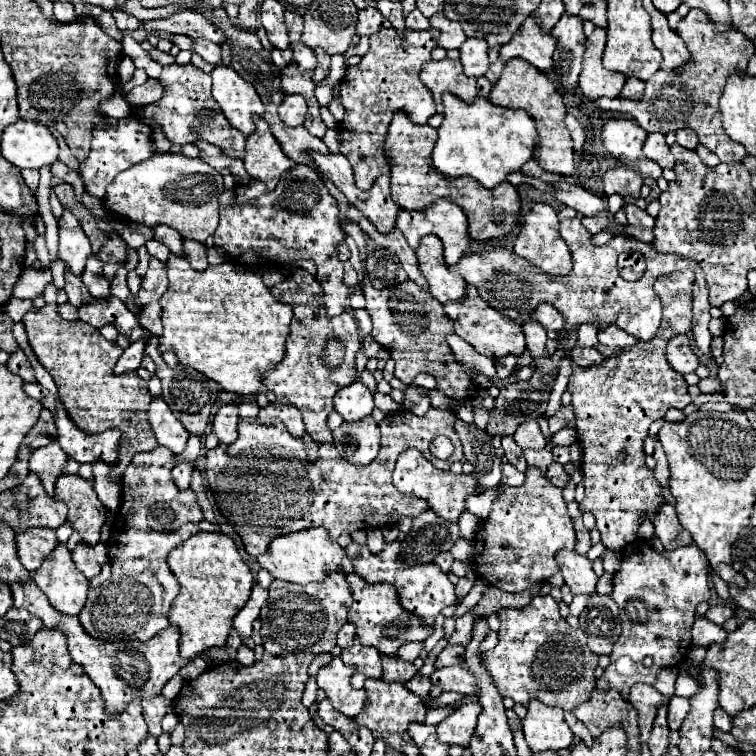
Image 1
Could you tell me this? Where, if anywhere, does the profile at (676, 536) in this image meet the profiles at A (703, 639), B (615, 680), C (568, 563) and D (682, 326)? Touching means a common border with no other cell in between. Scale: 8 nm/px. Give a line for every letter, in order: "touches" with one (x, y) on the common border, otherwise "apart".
A: apart
B: touches (678, 546)
C: apart
D: touches (657, 510)

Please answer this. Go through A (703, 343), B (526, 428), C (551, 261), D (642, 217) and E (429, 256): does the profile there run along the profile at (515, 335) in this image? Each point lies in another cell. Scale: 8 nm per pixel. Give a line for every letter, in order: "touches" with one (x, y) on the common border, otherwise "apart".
A: touches (485, 300)
B: apart
C: apart
D: apart
E: touches (457, 300)

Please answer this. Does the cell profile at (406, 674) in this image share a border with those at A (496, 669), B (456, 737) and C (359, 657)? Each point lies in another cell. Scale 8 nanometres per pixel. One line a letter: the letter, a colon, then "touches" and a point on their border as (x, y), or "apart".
A: apart
B: apart
C: touches (381, 666)

